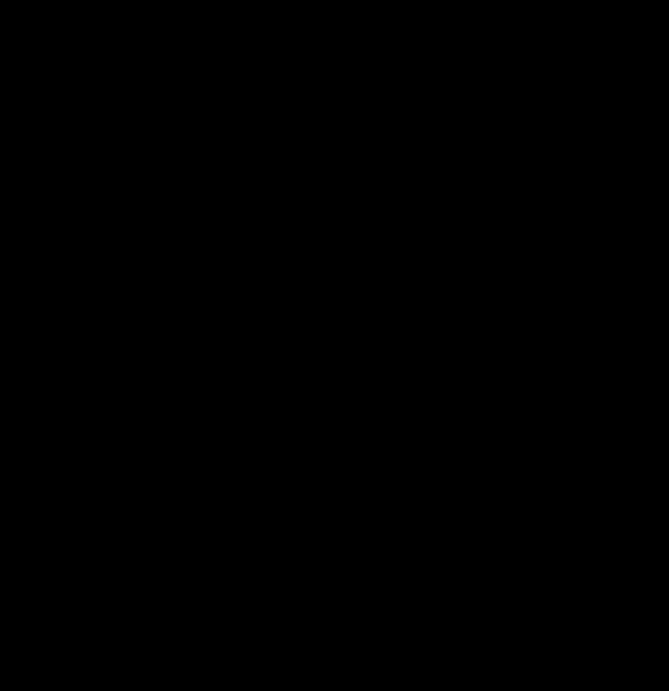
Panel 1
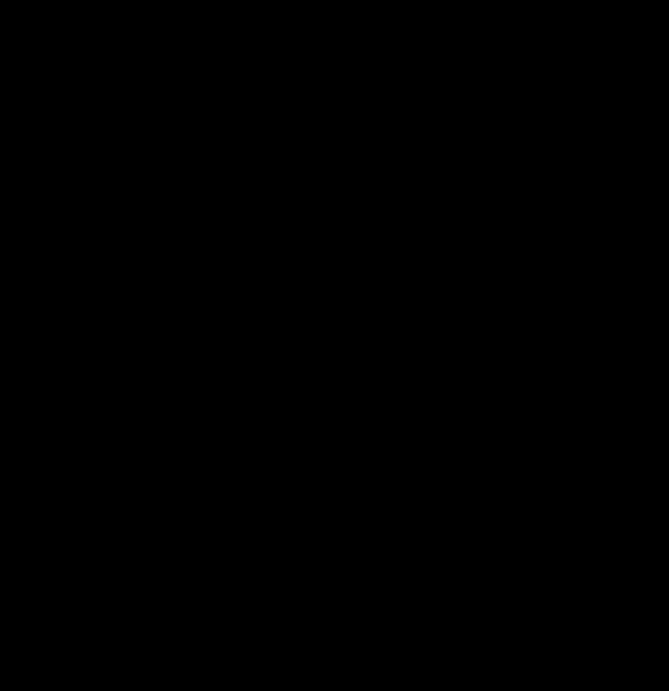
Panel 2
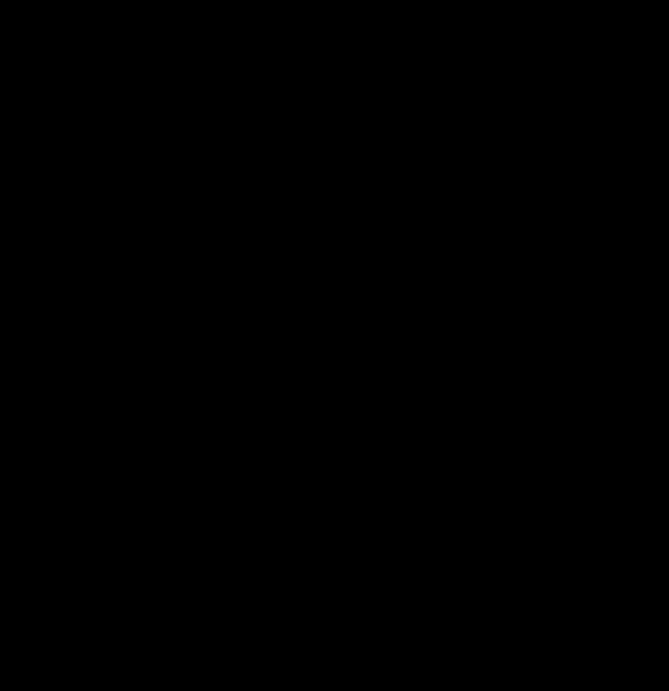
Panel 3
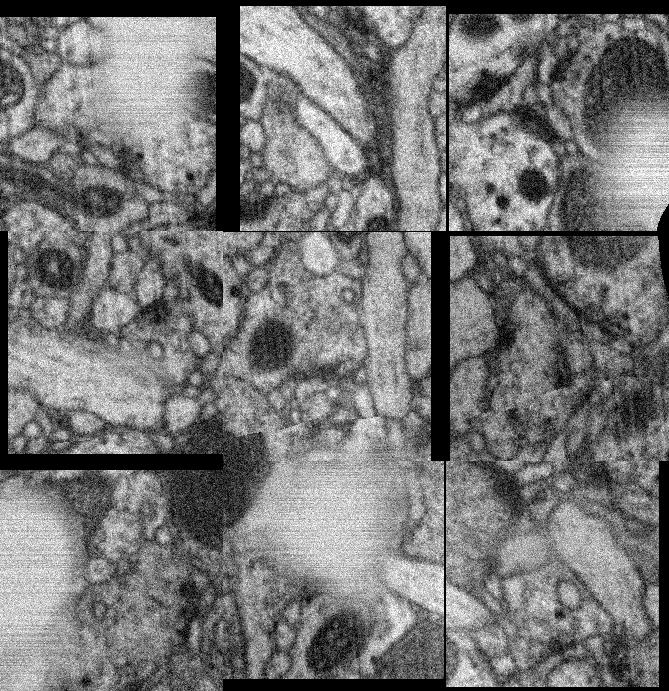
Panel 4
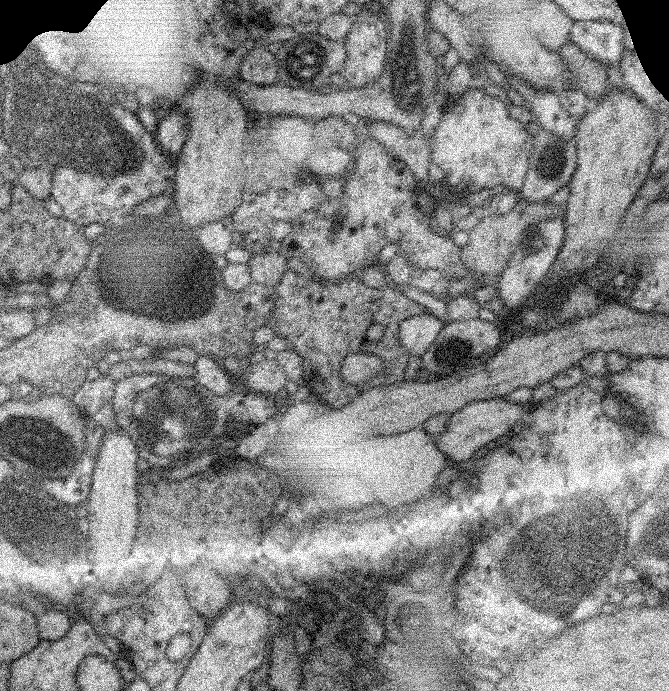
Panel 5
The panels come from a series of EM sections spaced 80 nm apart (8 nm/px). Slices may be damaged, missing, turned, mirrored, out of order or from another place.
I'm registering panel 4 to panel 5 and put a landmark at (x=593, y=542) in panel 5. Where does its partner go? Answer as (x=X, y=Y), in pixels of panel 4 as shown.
(x=593, y=190)

